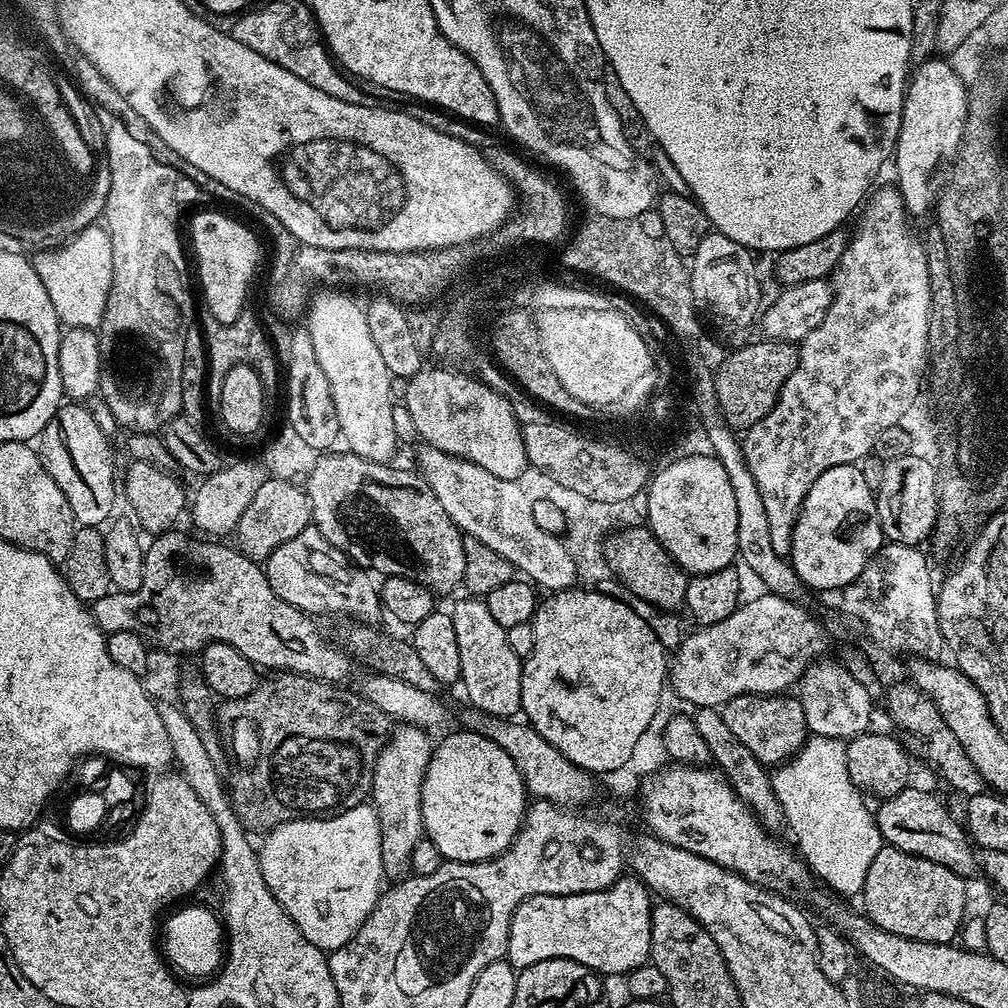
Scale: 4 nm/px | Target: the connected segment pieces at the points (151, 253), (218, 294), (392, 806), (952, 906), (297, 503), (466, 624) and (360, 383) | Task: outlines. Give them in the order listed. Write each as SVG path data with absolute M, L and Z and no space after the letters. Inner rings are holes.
M108 106L97 107L97 114L99 121L104 123L106 130L106 144L105 153L110 166L111 185L110 196L106 199L106 206L104 215L102 217L103 223L108 229L108 237L112 242L112 249L114 250L114 274L112 275L112 286L110 294L108 295L108 302L104 313L108 316L108 332L112 332L112 328L136 328L136 332L144 332L144 336L156 336L156 340L160 340L160 344L164 344L164 356L176 356L176 352L180 352L180 340L188 343L190 329L188 327L192 324L192 288L194 292L194 284L188 281L188 268L190 272L190 264L184 261L184 248L180 245L180 232L176 229L176 211L178 205L174 198L174 182L177 178L178 172L175 167L168 165L166 161L159 160L158 157L152 153L152 148L144 140L139 140L126 125L120 121L121 113L113 110Z
M200 212L192 220L192 248L196 251L194 268L200 271L198 288L204 291L204 304L220 326L234 322L245 311L248 287L260 264L260 244L244 224L224 212Z
M396 730L388 738L374 766L374 782L370 803L376 809L380 833L382 834L382 870L388 882L399 882L412 872L412 855L420 840L425 839L424 823L422 822L422 782L426 778L426 766L430 766L433 737L419 730Z
M881 846L866 870L862 893L863 915L882 930L902 938L931 944L952 944L961 935L965 923L967 886L965 877L946 866L912 856L900 849Z
M265 478L262 486L258 486L258 494L250 498L250 506L246 506L246 510L240 515L234 536L235 539L240 539L238 547L245 556L263 562L278 546L282 546L282 542L290 542L290 538L302 534L302 530L306 530L311 524L312 507L307 491L292 485L288 478Z
M465 599L450 608L450 615L454 622L454 634L458 638L458 658L462 661L459 683L464 684L467 703L486 714L515 717L515 712L521 711L522 657L510 650L508 630L498 626L483 599Z
M339 291L321 292L324 293L312 300L312 321L307 321L306 327L312 334L314 350L332 387L343 443L348 443L345 444L347 451L355 456L387 464L398 447L391 410L394 378L386 370L386 362L382 362L378 345L370 335L367 311L352 300L343 300Z

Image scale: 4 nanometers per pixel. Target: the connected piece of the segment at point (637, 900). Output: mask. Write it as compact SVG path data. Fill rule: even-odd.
M631 879L615 880L611 886L603 888L601 892L570 894L569 896L532 896L529 900L523 900L512 911L512 921L508 927L506 957L508 963L519 970L526 966L534 966L534 962L562 958L591 968L593 972L604 978L607 976L620 978L632 968L642 966L649 959L654 900L639 879Z

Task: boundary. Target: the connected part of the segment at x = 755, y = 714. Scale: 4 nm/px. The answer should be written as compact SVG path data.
M792 694L739 696L723 705L722 713L734 737L745 743L751 754L765 766L779 766L791 760L810 735L800 701Z

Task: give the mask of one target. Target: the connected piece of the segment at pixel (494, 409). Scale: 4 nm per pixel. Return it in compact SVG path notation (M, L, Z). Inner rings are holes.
M441 366L428 368L421 367L418 374L407 377L402 401L409 408L410 415L417 426L419 439L427 447L437 448L451 456L457 456L463 460L474 462L482 466L482 470L490 470L494 478L506 478L519 481L524 468L529 467L526 446L524 445L524 433L521 421L516 421L516 412L508 405L507 395L501 394L490 385L470 376L464 376L458 372L448 372Z

